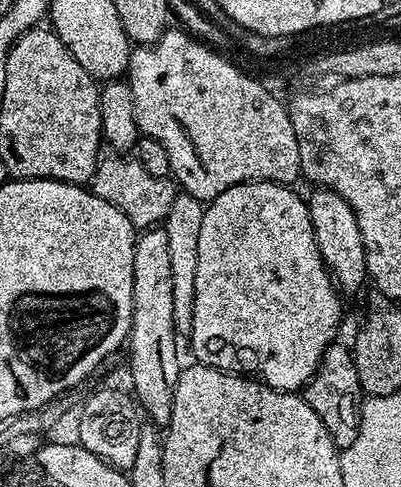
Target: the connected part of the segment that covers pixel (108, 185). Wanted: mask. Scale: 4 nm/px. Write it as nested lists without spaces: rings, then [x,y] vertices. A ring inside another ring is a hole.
[[[126,155],[109,156],[103,156],[98,162],[92,182],[93,193],[117,207],[134,224],[135,230],[145,231],[165,222],[168,211],[172,211],[172,203],[180,192],[179,186],[169,176],[157,178],[150,175],[137,159]]]

